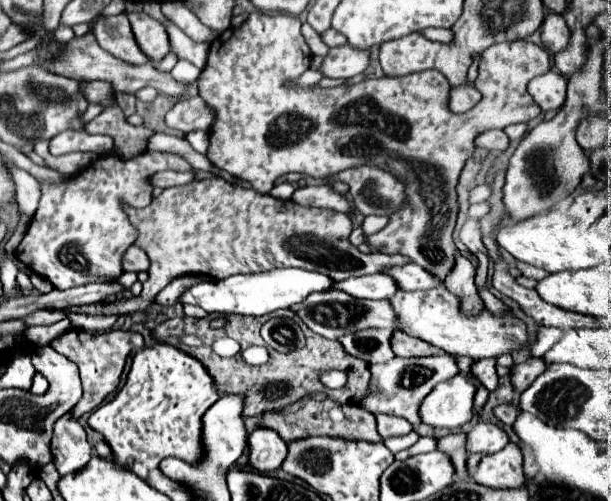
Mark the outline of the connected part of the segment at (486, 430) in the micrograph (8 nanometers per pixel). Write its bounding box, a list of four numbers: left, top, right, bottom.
[467,422,509,454]

